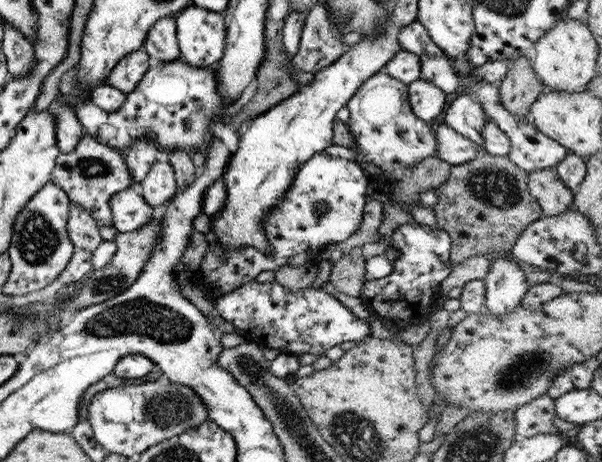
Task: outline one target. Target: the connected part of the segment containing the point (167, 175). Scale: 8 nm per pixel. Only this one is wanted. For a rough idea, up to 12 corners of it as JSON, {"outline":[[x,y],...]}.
{"outline":[[163,157],[137,185],[150,206],[175,196],[172,166]]}

